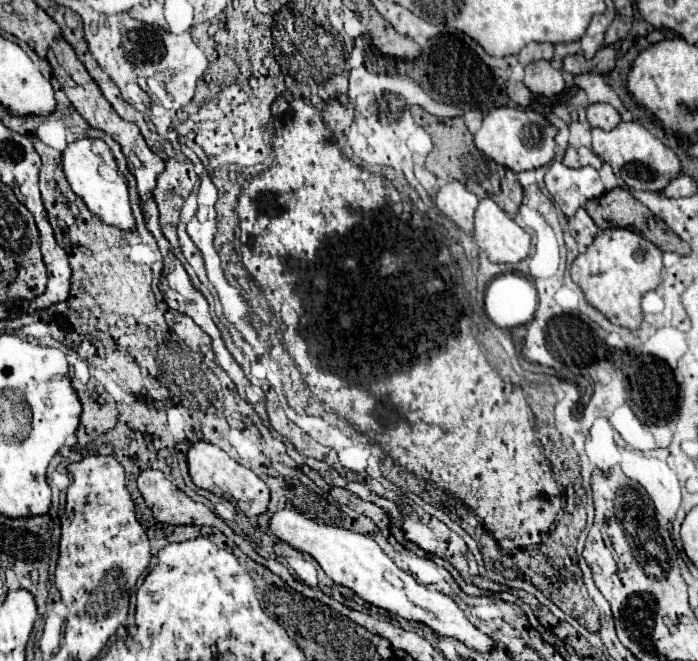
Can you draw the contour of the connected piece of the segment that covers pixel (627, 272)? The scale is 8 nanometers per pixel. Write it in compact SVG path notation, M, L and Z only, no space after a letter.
M607 228L593 240L585 254L575 258L571 264L571 278L583 290L585 300L605 314L611 324L637 330L643 322L641 300L645 292L655 290L661 282L661 256L661 250L637 232L625 228Z

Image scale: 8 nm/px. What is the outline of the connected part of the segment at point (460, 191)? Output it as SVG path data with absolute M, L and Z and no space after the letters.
M459 182L443 184L437 192L435 204L465 234L473 232L473 214L475 214L475 208L479 206L479 198L471 194L463 184Z

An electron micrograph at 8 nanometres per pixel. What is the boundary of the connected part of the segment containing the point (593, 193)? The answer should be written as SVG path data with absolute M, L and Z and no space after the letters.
M561 158L553 160L545 176L545 186L567 218L573 218L577 208L583 208L589 200L601 198L607 192L595 168L573 170L563 166Z

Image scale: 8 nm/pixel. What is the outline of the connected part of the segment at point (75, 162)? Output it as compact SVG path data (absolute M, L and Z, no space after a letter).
M83 138L83 140L73 140L67 144L61 156L61 166L65 172L67 182L71 184L73 192L85 202L85 206L101 218L105 224L123 228L123 230L133 230L135 220L131 214L129 206L129 192L127 192L127 180L119 174L117 164L111 156L111 150L107 144L99 138Z

